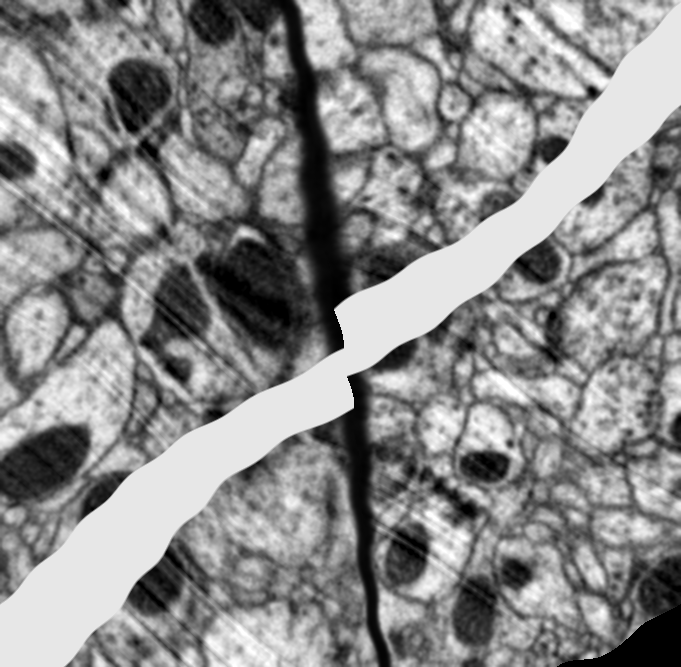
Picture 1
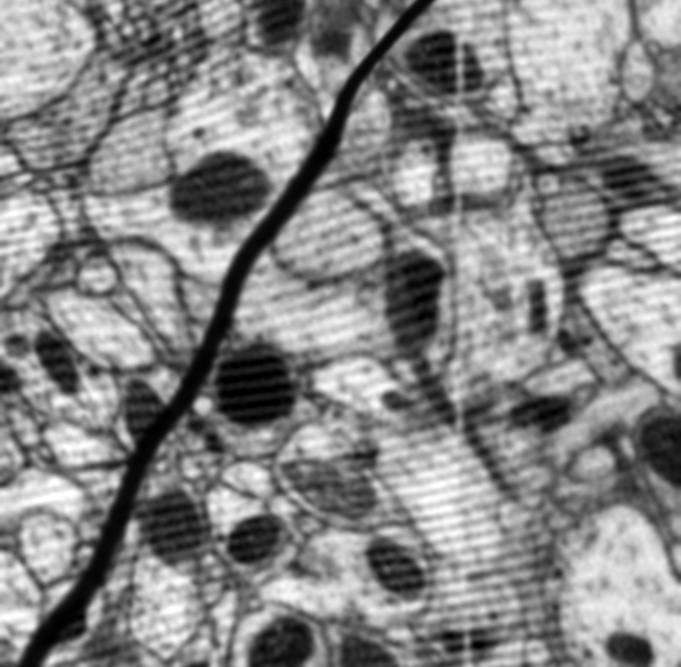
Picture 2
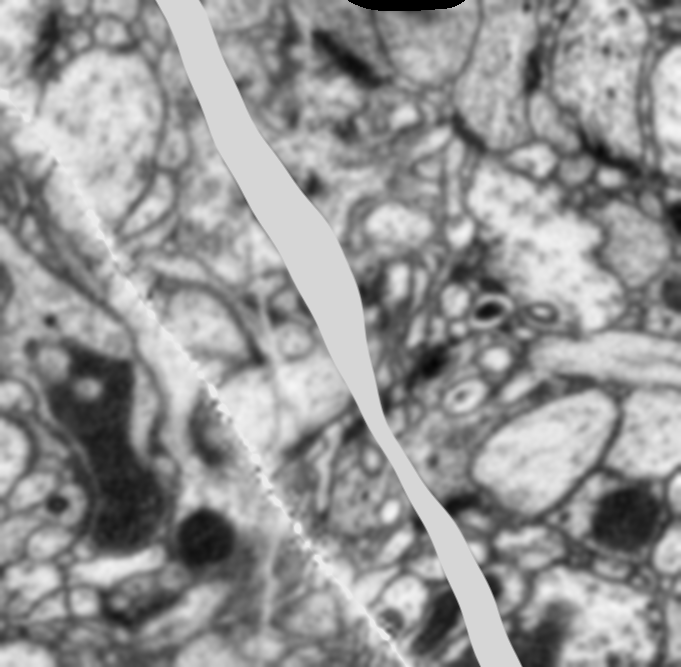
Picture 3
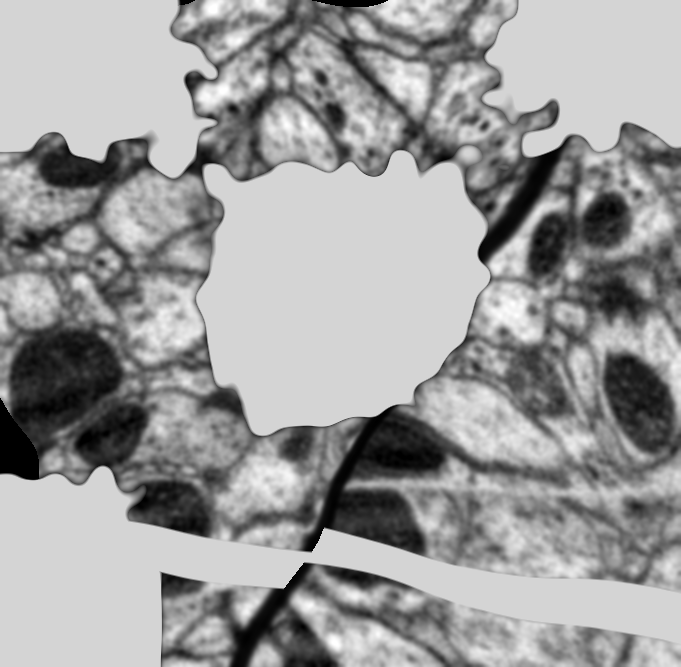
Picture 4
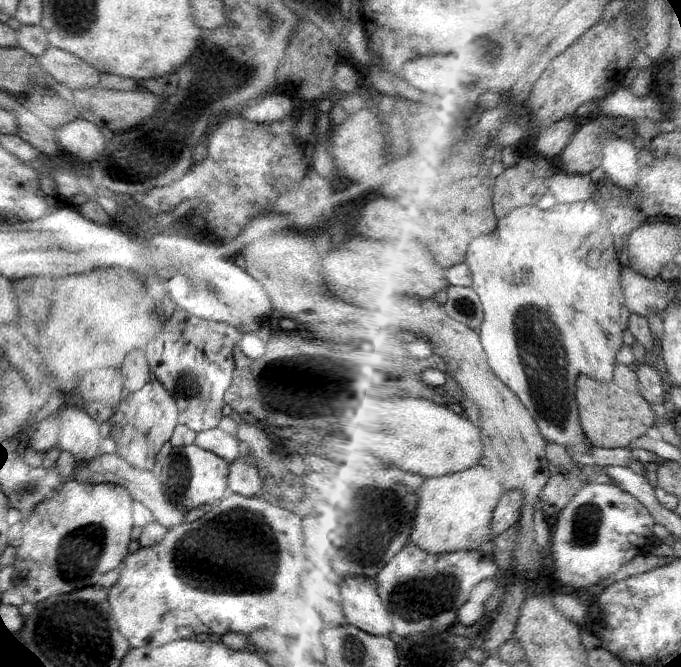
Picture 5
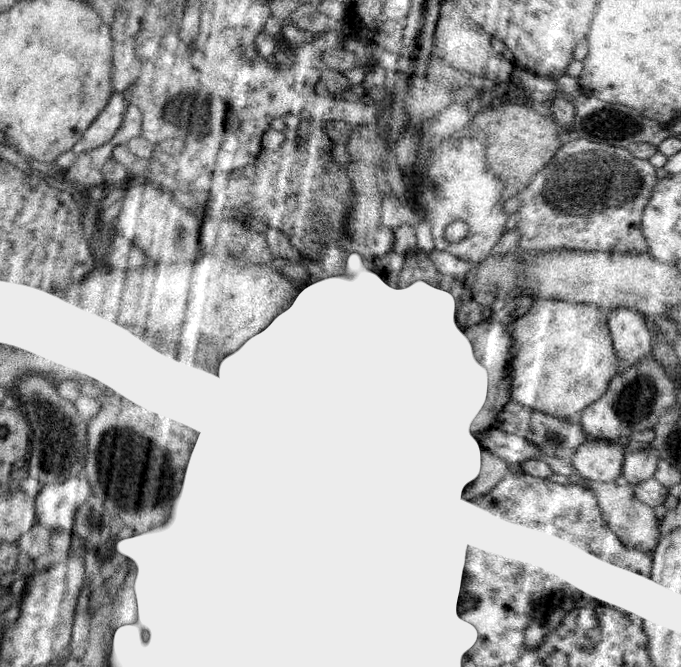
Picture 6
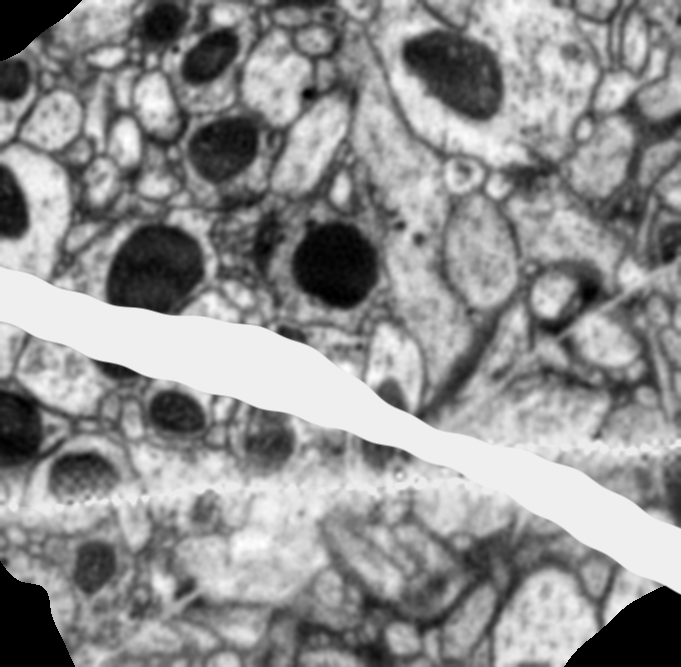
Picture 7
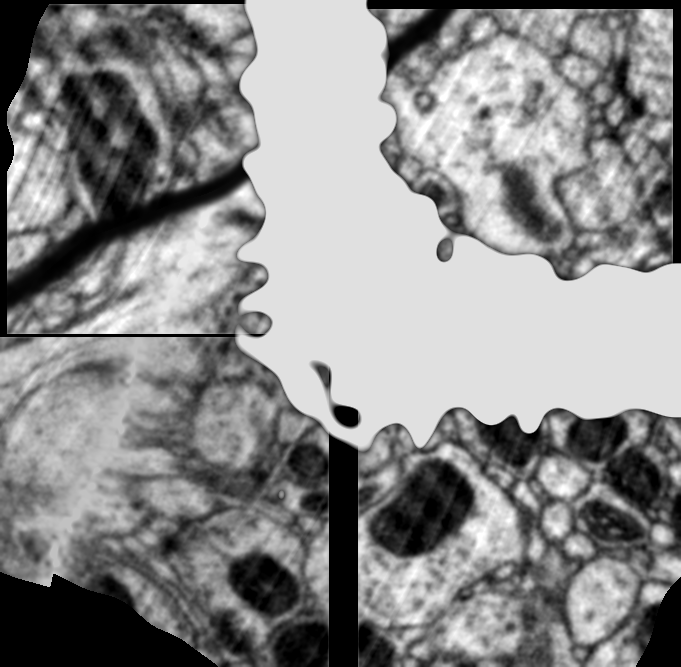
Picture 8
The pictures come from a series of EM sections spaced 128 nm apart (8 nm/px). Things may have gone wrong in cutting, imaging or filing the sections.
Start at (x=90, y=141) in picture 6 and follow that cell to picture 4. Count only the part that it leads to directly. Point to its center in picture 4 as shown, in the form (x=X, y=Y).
(x=214, y=634)

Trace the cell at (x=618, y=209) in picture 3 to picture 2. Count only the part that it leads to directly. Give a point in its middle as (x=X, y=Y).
(x=124, y=159)

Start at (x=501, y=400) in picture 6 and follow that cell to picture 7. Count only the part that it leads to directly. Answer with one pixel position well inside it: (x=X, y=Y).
(x=309, y=144)

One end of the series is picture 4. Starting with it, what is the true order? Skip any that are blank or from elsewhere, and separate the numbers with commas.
4, 1, 2, 7, 5, 8, 3, 6

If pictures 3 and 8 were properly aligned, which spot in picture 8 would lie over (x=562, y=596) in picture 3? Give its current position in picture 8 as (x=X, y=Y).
(x=446, y=481)

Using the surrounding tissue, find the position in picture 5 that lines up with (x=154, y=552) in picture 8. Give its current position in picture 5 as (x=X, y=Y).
(x=35, y=490)

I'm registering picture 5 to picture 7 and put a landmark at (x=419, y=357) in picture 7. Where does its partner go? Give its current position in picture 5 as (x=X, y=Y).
(x=267, y=291)

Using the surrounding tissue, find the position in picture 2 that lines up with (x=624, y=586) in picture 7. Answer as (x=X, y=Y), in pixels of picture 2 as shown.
(x=671, y=250)

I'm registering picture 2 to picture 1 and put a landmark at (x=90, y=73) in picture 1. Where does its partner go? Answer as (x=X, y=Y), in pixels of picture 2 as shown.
(x=465, y=22)

